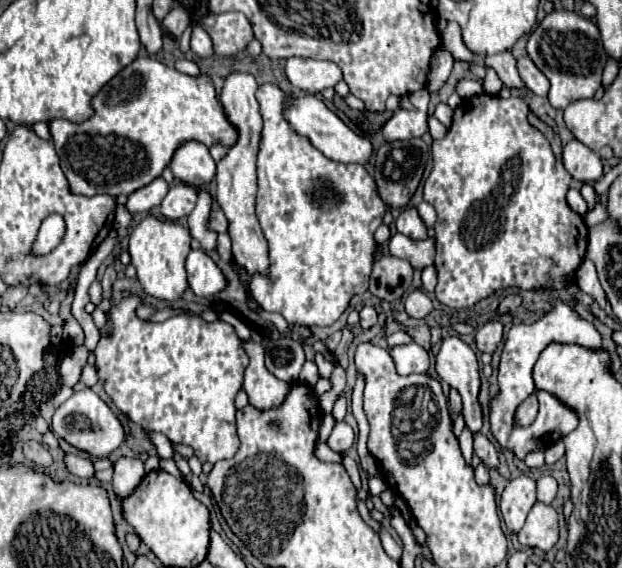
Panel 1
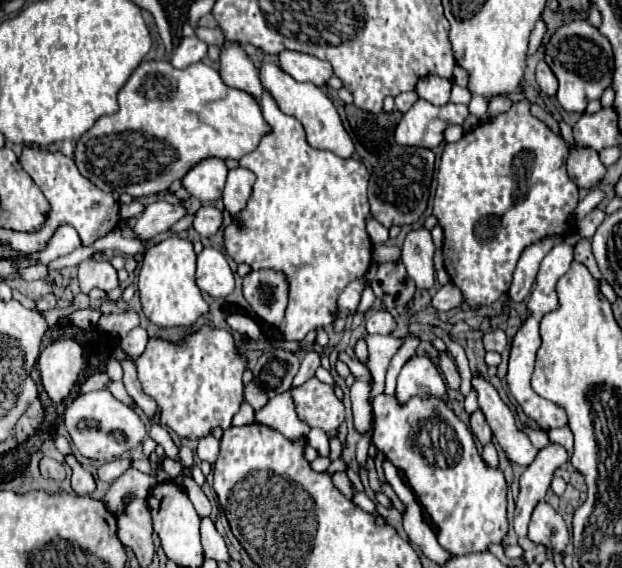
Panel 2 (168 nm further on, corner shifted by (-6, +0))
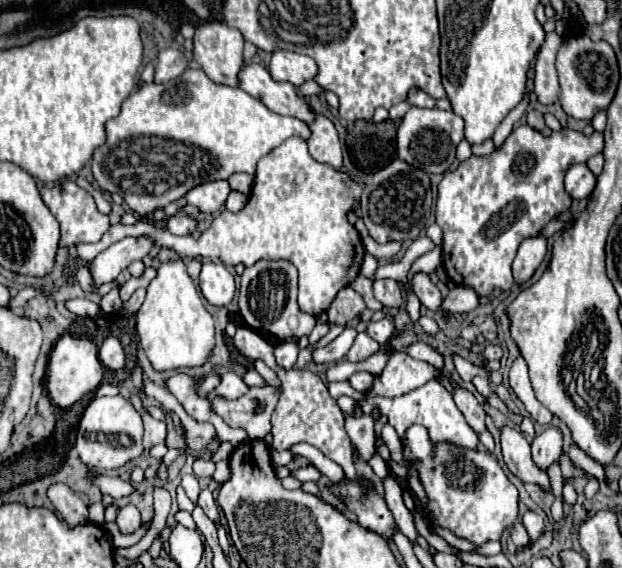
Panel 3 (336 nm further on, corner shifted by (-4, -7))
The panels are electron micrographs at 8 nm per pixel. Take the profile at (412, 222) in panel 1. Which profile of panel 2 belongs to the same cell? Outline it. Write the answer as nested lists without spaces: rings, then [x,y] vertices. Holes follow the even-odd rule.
[[[427,229],[411,231],[403,243],[401,261],[407,267],[407,273],[415,281],[417,289],[431,289],[435,283],[433,251],[435,245]]]

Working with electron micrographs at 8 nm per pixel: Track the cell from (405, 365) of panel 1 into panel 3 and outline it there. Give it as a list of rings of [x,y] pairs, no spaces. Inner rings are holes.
[[[429,380],[427,384],[423,384],[421,388],[415,388],[413,392],[407,392],[403,396],[397,398],[375,398],[375,402],[371,402],[371,396],[365,394],[365,402],[359,404],[359,408],[369,414],[373,406],[379,406],[381,414],[389,418],[389,424],[397,430],[397,434],[401,436],[405,432],[405,428],[409,428],[411,424],[423,424],[429,430],[429,436],[439,442],[453,442],[457,446],[465,446],[465,448],[475,448],[479,444],[479,436],[471,430],[471,426],[465,422],[461,410],[455,406],[453,396],[437,382],[437,380]]]

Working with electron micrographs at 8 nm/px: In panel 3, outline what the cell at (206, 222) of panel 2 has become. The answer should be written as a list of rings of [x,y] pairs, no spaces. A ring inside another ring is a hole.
[[[175,214],[167,222],[167,230],[171,234],[181,234],[181,236],[191,236],[197,232],[197,220],[187,216],[187,214]]]

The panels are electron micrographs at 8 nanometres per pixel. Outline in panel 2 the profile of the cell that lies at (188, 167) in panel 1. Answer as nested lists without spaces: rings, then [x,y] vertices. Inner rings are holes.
[[[205,159],[183,177],[183,187],[201,203],[213,203],[223,193],[227,171],[221,159]]]

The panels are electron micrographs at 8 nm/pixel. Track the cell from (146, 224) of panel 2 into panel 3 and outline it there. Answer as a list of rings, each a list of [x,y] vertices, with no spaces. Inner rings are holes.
[[[149,236],[139,238],[123,238],[109,246],[105,252],[97,254],[91,262],[93,278],[97,278],[97,286],[115,280],[121,270],[125,270],[133,260],[143,260],[155,246],[155,240]]]

